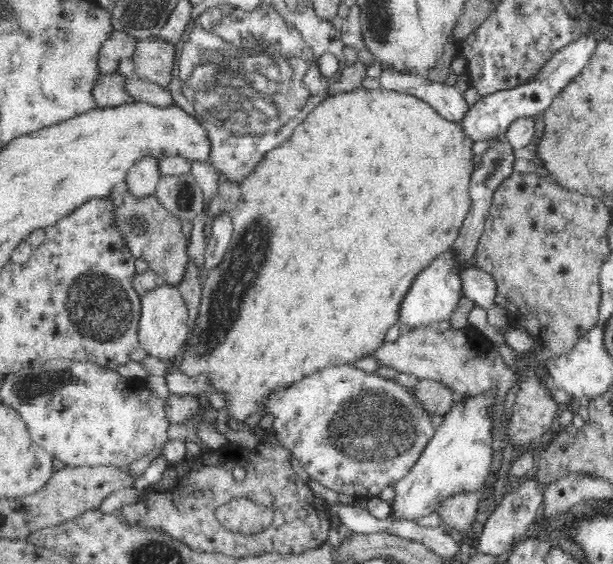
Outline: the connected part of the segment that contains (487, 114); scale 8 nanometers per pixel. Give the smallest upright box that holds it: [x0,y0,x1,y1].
[460,34,597,141]

